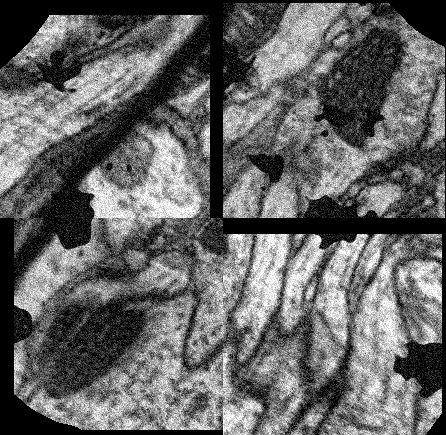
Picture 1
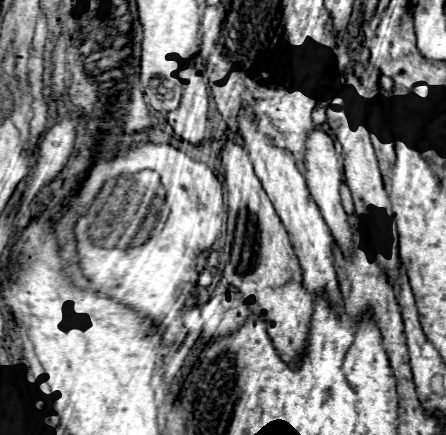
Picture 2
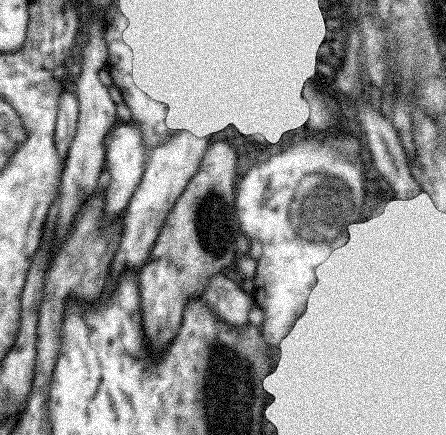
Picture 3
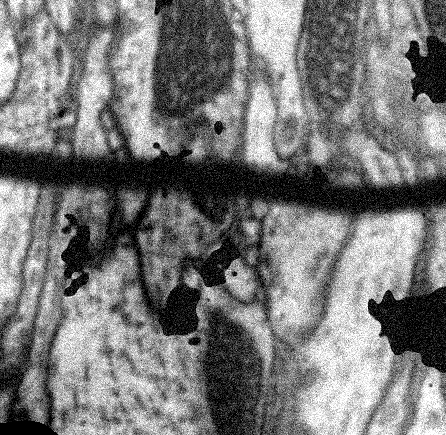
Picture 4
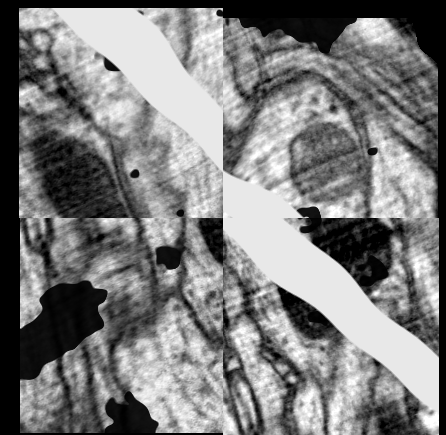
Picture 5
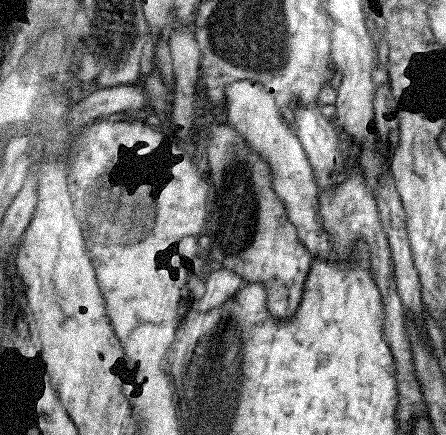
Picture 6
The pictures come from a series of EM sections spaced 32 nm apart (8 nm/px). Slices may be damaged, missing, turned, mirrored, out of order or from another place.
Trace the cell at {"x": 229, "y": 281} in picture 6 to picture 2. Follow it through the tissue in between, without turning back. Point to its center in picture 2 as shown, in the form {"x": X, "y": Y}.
{"x": 224, "y": 315}

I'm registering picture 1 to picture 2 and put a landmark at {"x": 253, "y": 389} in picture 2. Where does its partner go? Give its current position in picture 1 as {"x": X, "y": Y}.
{"x": 143, "y": 357}

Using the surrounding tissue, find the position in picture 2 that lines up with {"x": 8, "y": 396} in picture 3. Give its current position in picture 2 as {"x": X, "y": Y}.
{"x": 437, "y": 385}

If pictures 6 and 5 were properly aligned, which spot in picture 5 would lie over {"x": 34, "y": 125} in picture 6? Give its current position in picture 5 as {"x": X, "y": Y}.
{"x": 365, "y": 59}

